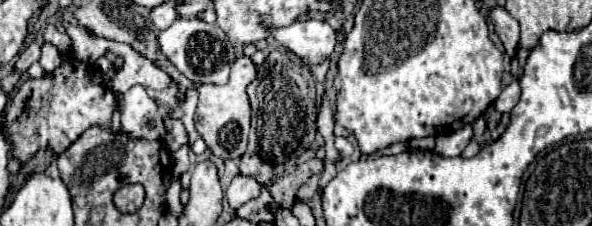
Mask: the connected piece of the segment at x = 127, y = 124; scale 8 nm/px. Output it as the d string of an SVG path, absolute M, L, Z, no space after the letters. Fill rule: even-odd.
M133 86L129 92L125 92L121 128L133 138L165 138L163 116L155 100L147 94L145 86Z

